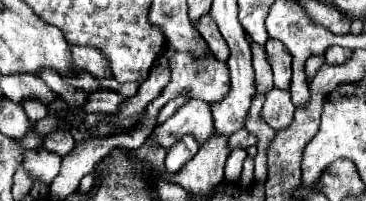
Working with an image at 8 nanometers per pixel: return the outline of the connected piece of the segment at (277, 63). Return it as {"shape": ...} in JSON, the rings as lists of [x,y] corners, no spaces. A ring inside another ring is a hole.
{"shape":[[[268,39],[264,45],[264,51],[268,55],[268,63],[274,71],[274,85],[278,89],[290,89],[290,77],[292,77],[292,57],[288,49],[278,39]]]}

